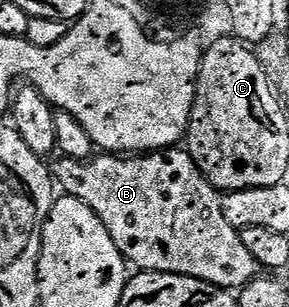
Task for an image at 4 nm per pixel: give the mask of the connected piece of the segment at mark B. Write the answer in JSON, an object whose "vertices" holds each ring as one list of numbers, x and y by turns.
{"vertices":[[175,146,145,154,98,154,89,160,59,159,52,175,65,195,84,202,104,222,112,242,120,250,127,265,144,272,171,272,191,276,218,288,241,290,255,279,256,265,248,246,244,246,239,229,224,218,219,189,207,180,189,151]]}

